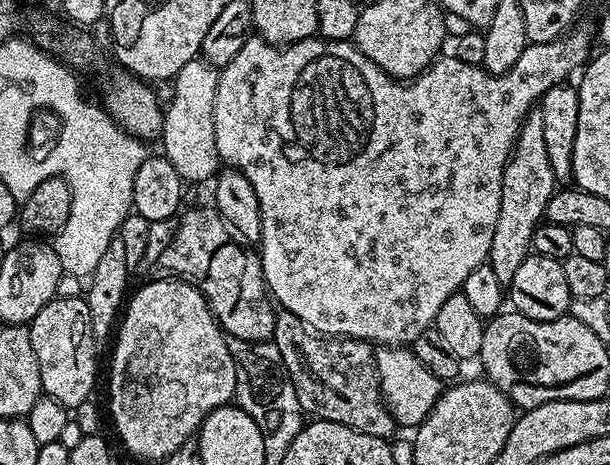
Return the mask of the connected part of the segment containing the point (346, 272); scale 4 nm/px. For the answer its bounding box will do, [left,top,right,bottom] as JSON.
[214,21,594,345]

